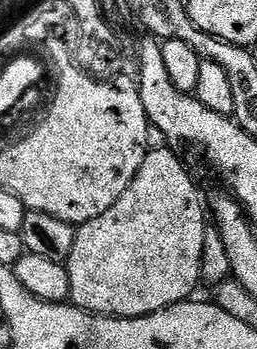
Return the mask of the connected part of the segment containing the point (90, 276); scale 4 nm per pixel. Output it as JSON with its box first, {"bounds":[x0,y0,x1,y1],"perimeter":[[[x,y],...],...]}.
{"bounds":[67,147,207,319],"perimeter":[[[169,147],[150,150],[139,173],[135,173],[135,181],[127,185],[127,193],[123,193],[107,213],[77,227],[75,249],[71,249],[67,260],[71,277],[69,299],[75,307],[82,307],[93,315],[110,315],[112,319],[143,317],[192,300],[193,290],[201,283],[200,262],[206,226],[207,203],[201,200],[201,191],[189,176],[184,161]]]}

